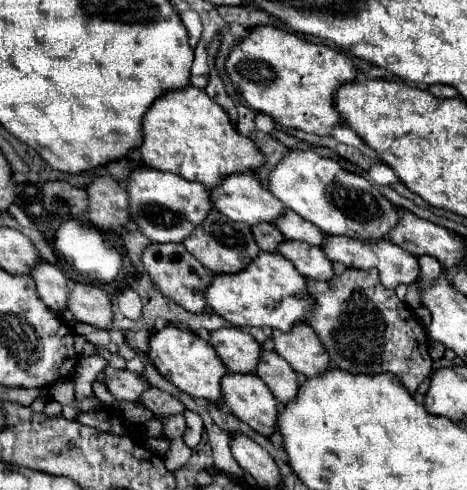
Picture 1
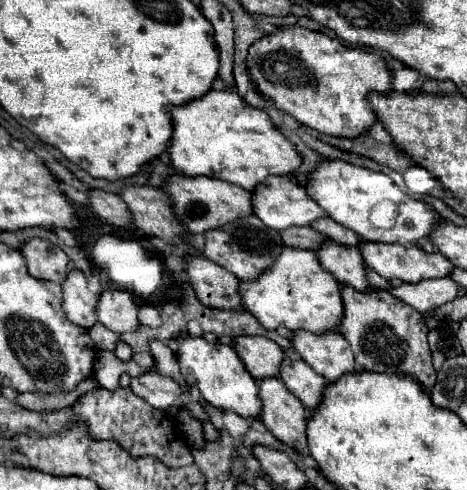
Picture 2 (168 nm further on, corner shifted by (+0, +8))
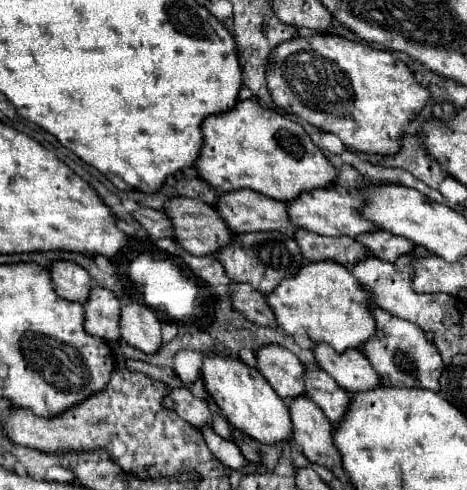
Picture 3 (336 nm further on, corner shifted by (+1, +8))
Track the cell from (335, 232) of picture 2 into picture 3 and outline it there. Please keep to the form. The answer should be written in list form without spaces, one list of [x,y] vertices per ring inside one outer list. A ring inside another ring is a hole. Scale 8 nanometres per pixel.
[[[385,230],[373,232],[373,234],[363,234],[357,240],[363,242],[371,250],[373,256],[377,256],[381,260],[389,260],[389,262],[395,262],[399,256],[411,254],[415,250],[415,244],[411,244],[409,238],[395,236]]]

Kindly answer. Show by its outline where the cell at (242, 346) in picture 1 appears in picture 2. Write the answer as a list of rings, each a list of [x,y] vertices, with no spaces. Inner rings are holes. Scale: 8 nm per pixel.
[[[236,336],[234,350],[252,378],[278,376],[284,350],[264,336]]]

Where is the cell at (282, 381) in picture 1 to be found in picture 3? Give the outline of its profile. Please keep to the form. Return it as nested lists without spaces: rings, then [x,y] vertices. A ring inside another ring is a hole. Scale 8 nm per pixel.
[[[307,368],[305,372],[305,388],[307,388],[307,398],[313,400],[325,416],[333,422],[339,424],[351,404],[351,394],[335,384],[327,372],[321,368]]]

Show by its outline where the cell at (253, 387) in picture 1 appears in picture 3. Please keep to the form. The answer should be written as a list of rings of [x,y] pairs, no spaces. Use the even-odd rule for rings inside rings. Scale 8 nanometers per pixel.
[[[295,398],[289,404],[295,434],[291,438],[293,446],[319,466],[333,468],[341,466],[341,454],[333,444],[335,426],[327,420],[323,410],[309,398]]]

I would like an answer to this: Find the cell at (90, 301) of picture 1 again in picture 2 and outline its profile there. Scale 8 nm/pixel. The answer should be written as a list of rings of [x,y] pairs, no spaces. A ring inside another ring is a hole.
[[[104,290],[98,296],[96,318],[100,324],[104,324],[116,334],[132,332],[138,326],[136,302],[124,290]]]

